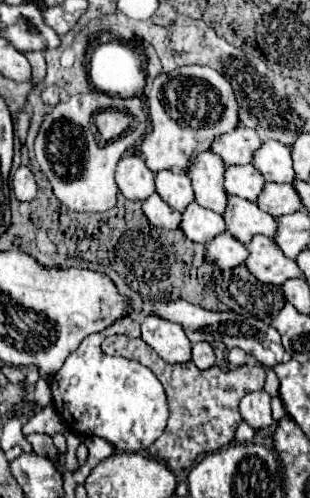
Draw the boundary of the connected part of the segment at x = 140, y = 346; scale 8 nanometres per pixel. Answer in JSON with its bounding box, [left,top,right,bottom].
[101,334,266,470]

